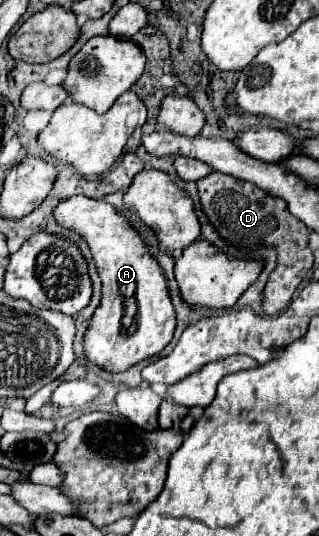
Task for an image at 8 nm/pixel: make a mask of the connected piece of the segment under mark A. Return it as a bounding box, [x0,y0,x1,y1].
[55,195,177,373]

